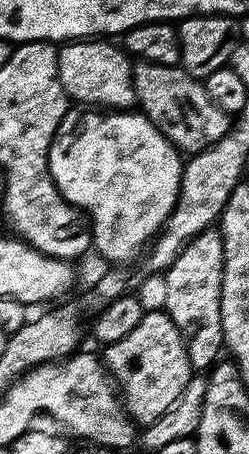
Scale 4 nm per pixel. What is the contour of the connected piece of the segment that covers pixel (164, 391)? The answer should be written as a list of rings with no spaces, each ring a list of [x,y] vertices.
[[[156,307],[153,313],[152,310],[145,312],[138,327],[134,327],[134,331],[130,331],[130,335],[126,335],[126,339],[115,341],[103,351],[105,353],[102,353],[102,360],[122,398],[124,412],[140,427],[153,425],[158,418],[166,415],[166,411],[170,411],[170,407],[174,407],[174,403],[182,395],[182,391],[186,391],[186,383],[190,383],[190,379],[194,375],[186,351],[186,343],[178,331],[178,327],[174,327],[174,319],[170,319],[170,315],[160,307]]]

